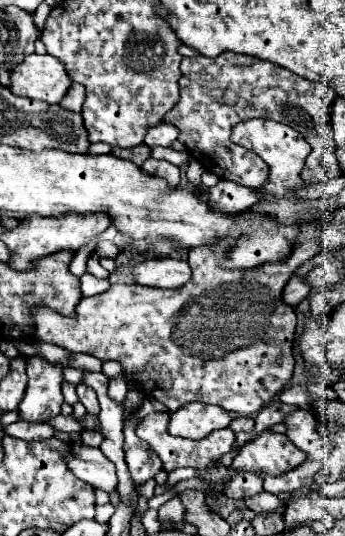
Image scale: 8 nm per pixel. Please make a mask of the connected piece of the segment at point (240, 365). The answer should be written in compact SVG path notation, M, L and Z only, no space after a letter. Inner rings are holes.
M302 226L296 242L298 244L294 244L292 254L282 264L264 264L252 270L226 270L222 266L222 254L228 250L224 242L194 248L188 254L192 278L186 282L186 286L162 290L138 284L114 284L104 294L82 298L76 306L78 316L74 320L44 306L34 308L34 336L40 342L56 344L68 352L82 352L100 360L120 362L124 366L124 376L138 384L148 398L166 404L168 412L176 412L190 402L200 402L220 406L226 412L234 412L238 416L254 416L276 398L294 370L292 340L296 314L284 304L282 288L296 268L322 252L320 236L316 234L314 226ZM260 328L264 328L264 332L258 336Z

